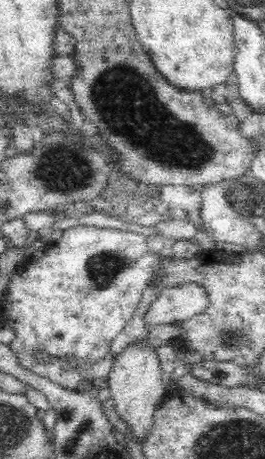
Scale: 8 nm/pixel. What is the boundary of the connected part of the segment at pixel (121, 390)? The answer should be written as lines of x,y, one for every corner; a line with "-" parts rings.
147,337
123,348
121,353
114,357
113,369
108,377
108,395
117,414
130,427
132,435
142,441
153,428
153,415
159,405
161,396
165,393
167,383
163,379
161,361
157,358
155,348
149,346

